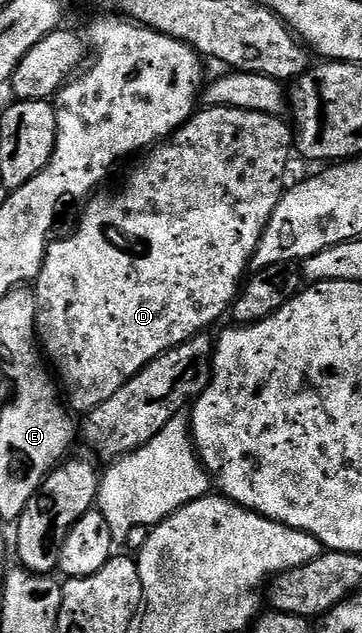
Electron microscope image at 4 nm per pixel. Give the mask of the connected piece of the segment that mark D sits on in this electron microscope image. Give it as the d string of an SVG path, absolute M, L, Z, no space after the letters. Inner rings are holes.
M228 107L199 108L169 139L151 148L143 156L147 157L143 159L142 166L123 183L119 193L99 192L89 198L90 206L87 207L78 230L71 237L62 237L59 241L58 238L51 240L46 248L46 258L40 275L32 285L36 303L34 328L41 352L52 366L64 390L65 400L75 414L90 414L93 409L100 407L100 403L112 399L112 395L116 395L116 391L120 391L120 387L124 387L124 383L128 383L128 379L132 379L152 359L156 359L161 353L167 353L169 349L183 345L185 341L200 333L207 332L211 328L209 325L216 324L225 313L227 316L231 312L234 299L250 269L250 260L260 243L260 235L264 235L264 227L268 227L268 219L272 219L272 211L276 211L276 203L280 203L284 192L282 180L286 177L286 164L290 161L290 153L292 157L292 129L284 122L282 117L264 115L260 111L240 111ZM105 225L110 229L119 229L124 236L131 237L134 241L142 241L142 253L129 253L128 250L121 249L116 242L110 241Z

